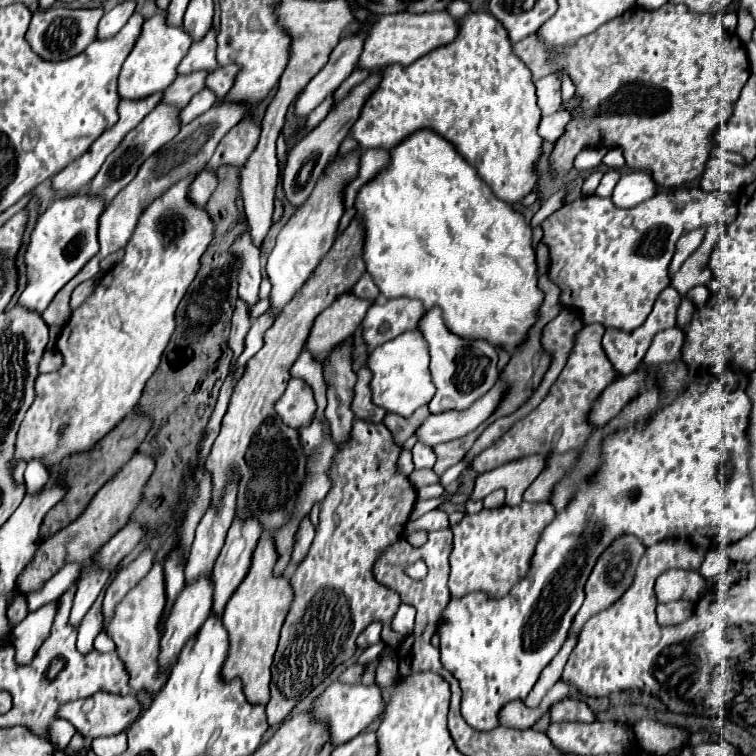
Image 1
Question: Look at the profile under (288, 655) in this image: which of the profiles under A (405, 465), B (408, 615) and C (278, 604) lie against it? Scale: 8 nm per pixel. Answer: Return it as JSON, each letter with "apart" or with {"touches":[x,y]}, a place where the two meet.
{"A":{"touches":[396,464]},"B":{"touches":[392,620]},"C":{"touches":[278,640]}}

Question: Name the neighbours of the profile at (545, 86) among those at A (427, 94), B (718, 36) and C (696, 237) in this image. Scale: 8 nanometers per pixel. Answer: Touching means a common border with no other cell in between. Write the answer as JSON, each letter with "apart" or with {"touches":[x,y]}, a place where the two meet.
{"A":{"touches":[537,99]},"B":{"touches":[544,77]},"C":"apart"}

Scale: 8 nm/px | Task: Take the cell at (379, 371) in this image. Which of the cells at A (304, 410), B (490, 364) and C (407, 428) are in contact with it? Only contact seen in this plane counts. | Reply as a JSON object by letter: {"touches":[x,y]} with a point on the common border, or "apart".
{"A":"apart","B":{"touches":[429,365]},"C":{"touches":[408,416]}}

